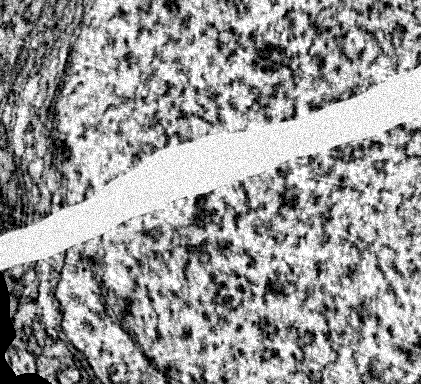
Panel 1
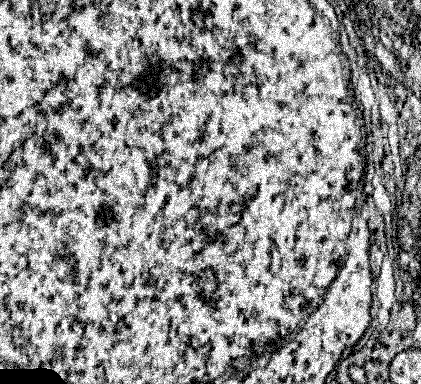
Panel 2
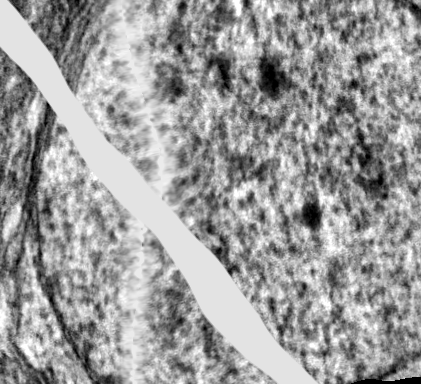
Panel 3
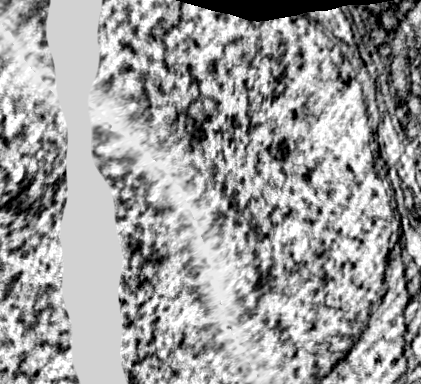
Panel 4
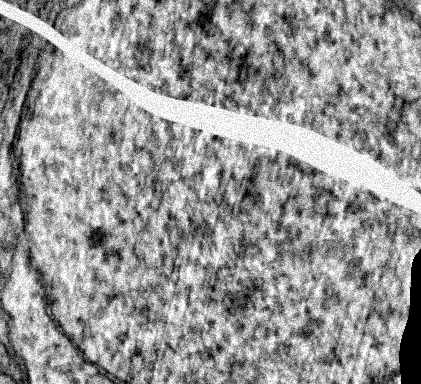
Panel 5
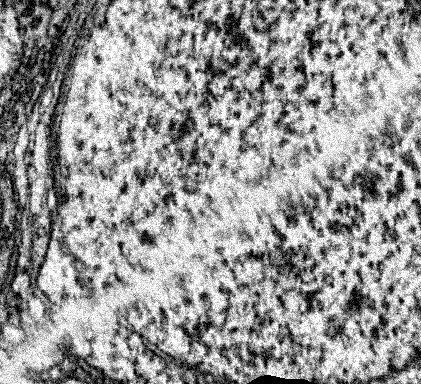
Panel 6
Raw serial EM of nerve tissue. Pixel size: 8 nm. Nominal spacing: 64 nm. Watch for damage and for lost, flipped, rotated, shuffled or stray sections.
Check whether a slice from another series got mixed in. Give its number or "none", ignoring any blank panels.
none

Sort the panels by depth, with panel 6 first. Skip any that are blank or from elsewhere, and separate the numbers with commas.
6, 5, 1, 2, 3, 4

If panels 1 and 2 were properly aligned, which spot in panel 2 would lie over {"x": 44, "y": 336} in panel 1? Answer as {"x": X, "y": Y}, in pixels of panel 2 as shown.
{"x": 382, "y": 338}

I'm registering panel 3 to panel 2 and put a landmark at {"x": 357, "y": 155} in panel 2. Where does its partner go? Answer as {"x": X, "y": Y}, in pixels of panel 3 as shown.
{"x": 41, "y": 181}

